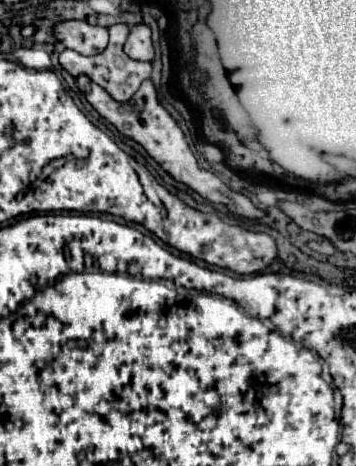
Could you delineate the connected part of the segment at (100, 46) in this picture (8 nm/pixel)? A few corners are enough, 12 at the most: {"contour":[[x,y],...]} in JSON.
{"contour":[[63,21],[57,39],[81,55],[107,47],[105,27]]}

